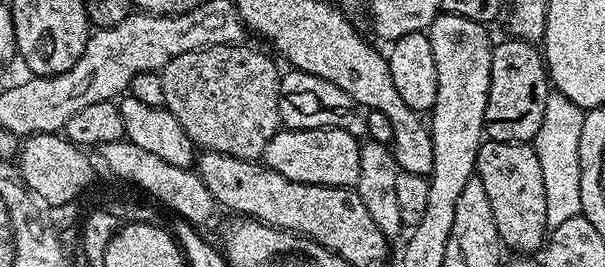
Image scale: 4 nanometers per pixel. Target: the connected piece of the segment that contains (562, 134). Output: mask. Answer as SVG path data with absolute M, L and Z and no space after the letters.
M551 90L548 101L544 105L544 121L540 121L540 129L532 141L536 157L540 161L540 169L544 173L544 193L548 197L547 228L553 229L564 225L564 221L572 221L582 213L580 205L580 129L584 129L586 111L577 107L568 97Z

